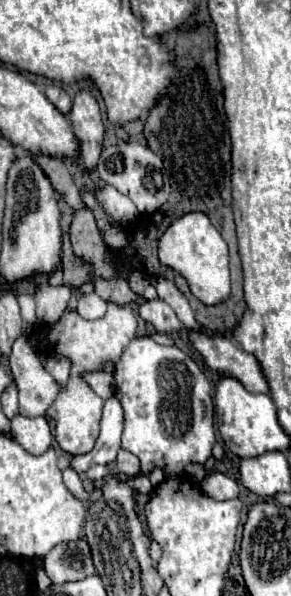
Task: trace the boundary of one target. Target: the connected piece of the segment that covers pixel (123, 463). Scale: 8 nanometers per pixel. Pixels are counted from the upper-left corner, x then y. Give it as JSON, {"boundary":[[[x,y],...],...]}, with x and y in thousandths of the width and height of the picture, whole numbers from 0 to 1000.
{"boundary":[[[412,755],[405,768],[399,768],[399,785],[433,799],[467,799],[467,795],[481,795],[481,772],[460,762]]]}

